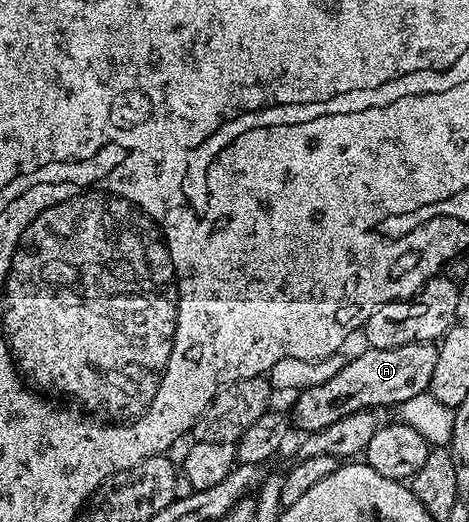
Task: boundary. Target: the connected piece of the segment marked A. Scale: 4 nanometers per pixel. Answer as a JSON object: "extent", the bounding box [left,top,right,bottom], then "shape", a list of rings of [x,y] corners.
{"extent":[290,343,439,433],"shape":[[[411,343],[398,345],[398,349],[374,349],[370,347],[361,356],[348,359],[330,381],[322,385],[306,387],[295,396],[290,412],[290,423],[303,433],[321,431],[350,413],[392,407],[408,403],[410,397],[418,397],[427,392],[430,377],[438,365],[439,346],[436,343]]]}

